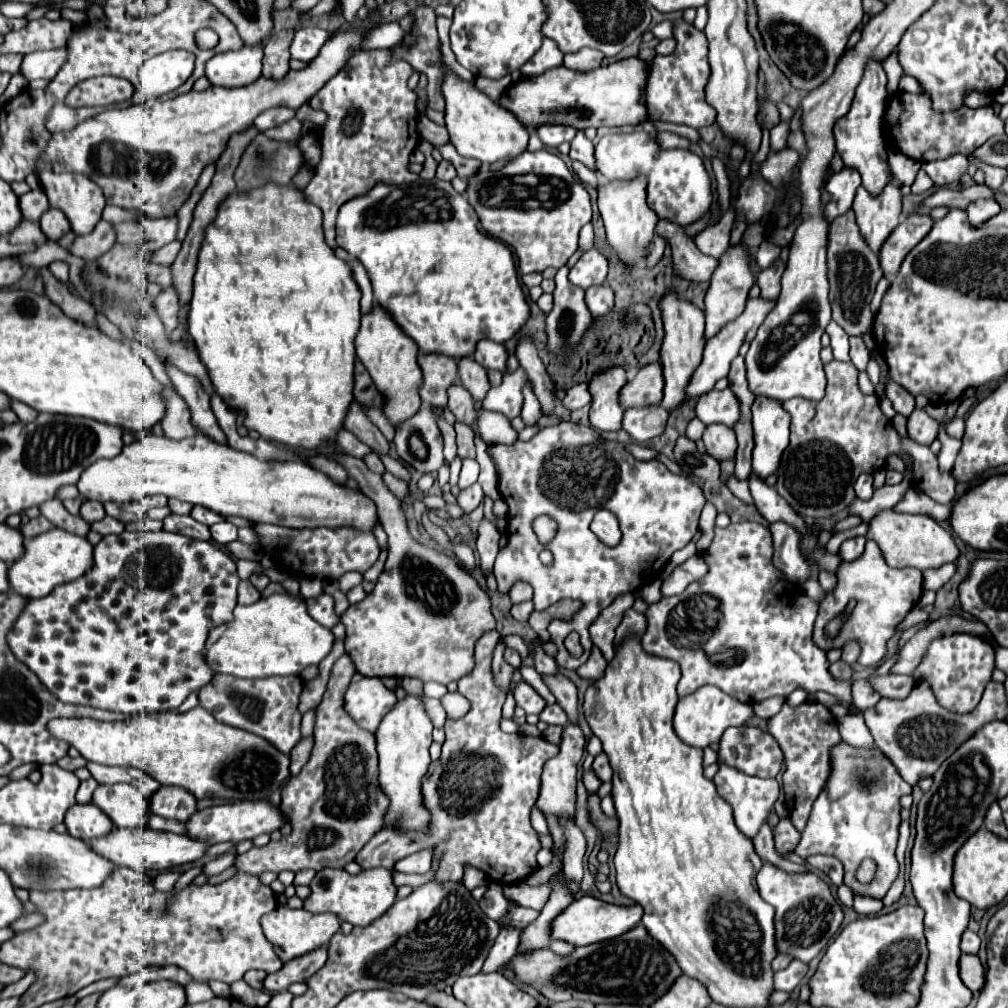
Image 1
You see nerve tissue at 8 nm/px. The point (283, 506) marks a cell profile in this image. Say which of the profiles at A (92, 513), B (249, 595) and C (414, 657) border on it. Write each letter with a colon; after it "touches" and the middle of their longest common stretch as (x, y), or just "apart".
A: touches (95, 499)
B: apart
C: touches (373, 501)

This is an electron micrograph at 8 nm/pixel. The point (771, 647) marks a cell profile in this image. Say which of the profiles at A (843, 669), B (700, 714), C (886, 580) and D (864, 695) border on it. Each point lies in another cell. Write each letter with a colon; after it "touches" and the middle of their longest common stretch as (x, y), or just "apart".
A: touches (834, 677)
B: touches (719, 689)
C: touches (812, 632)
D: touches (850, 691)

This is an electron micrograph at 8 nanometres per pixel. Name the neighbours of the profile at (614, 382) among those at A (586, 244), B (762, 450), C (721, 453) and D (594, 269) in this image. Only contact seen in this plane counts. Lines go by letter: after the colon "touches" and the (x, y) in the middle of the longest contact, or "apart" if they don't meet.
A: apart
B: apart
C: apart
D: apart

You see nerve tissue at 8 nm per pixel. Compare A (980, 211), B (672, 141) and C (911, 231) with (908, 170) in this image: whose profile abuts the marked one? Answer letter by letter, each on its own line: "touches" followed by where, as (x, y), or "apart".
A: apart
B: apart
C: apart

